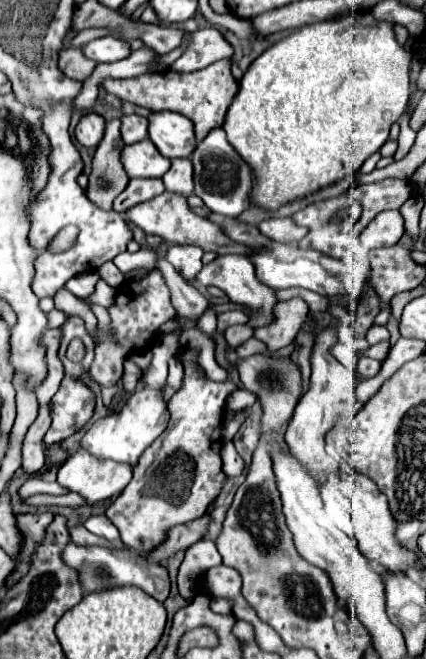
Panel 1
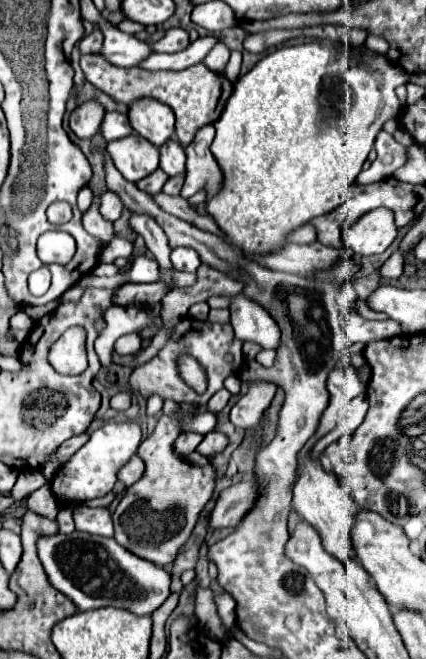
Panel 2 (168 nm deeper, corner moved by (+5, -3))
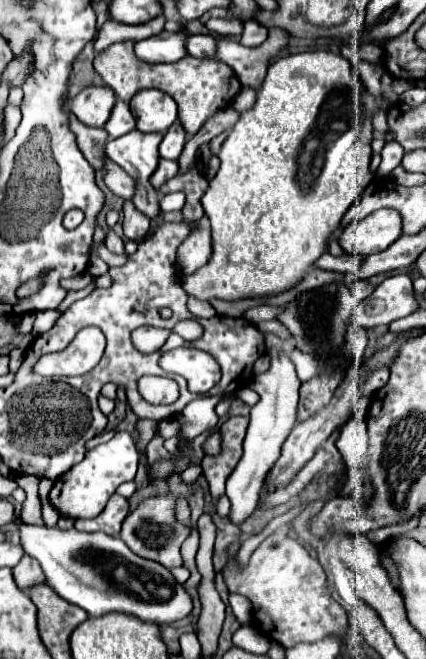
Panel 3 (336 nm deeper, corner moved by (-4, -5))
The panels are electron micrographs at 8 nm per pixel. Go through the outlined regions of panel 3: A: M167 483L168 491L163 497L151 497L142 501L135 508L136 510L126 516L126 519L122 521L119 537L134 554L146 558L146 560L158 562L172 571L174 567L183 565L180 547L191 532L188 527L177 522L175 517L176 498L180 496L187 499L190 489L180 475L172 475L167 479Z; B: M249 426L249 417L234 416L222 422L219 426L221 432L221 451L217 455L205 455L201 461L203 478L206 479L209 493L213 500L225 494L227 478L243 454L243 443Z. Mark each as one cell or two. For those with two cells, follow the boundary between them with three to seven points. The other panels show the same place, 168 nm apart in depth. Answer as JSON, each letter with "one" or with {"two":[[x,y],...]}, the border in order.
{"A":"one","B":"one"}

